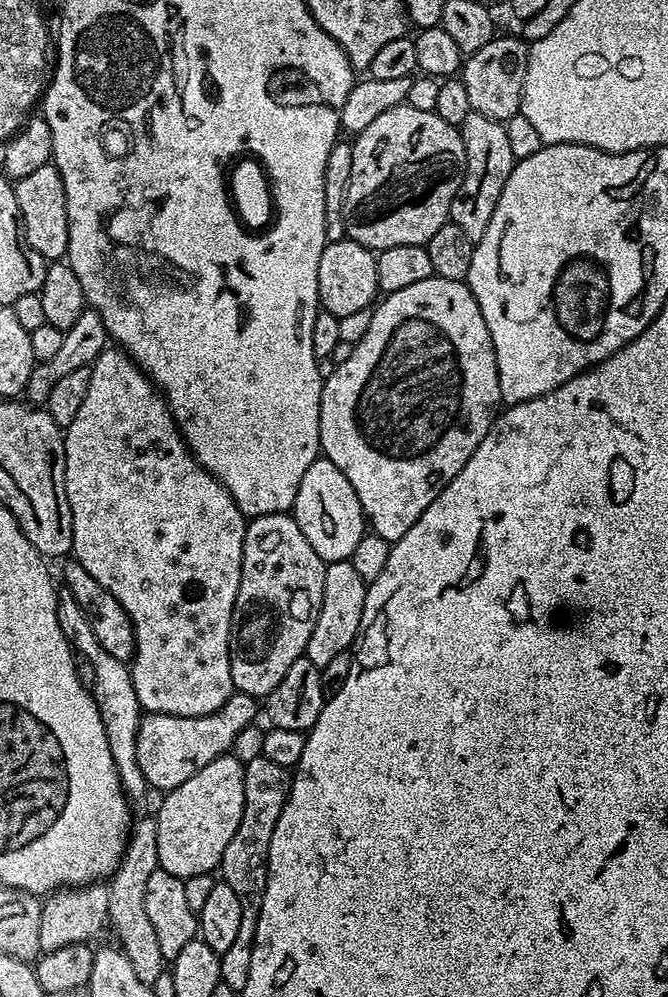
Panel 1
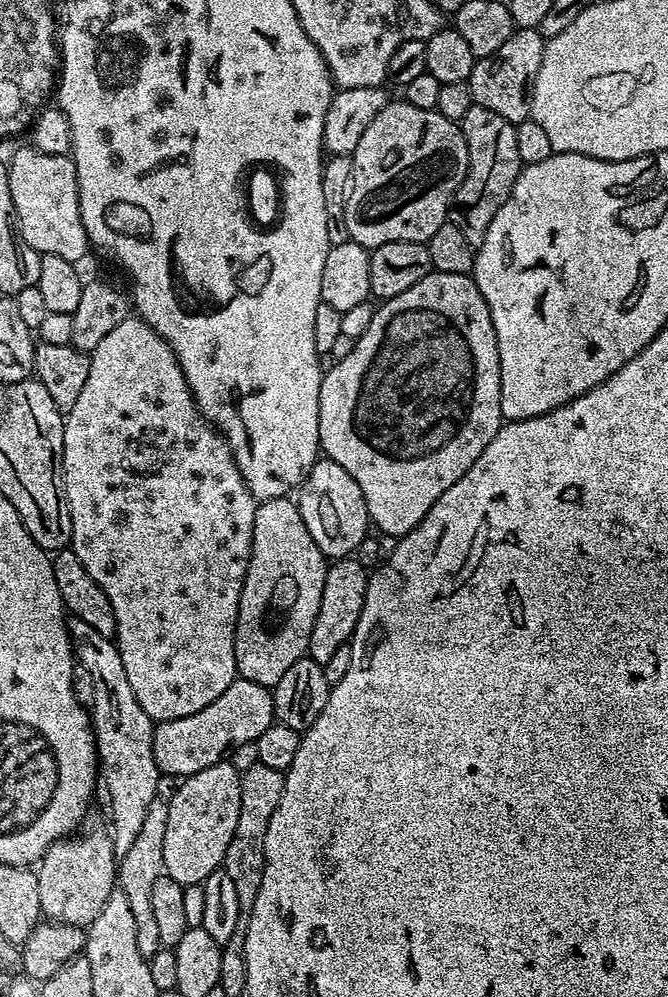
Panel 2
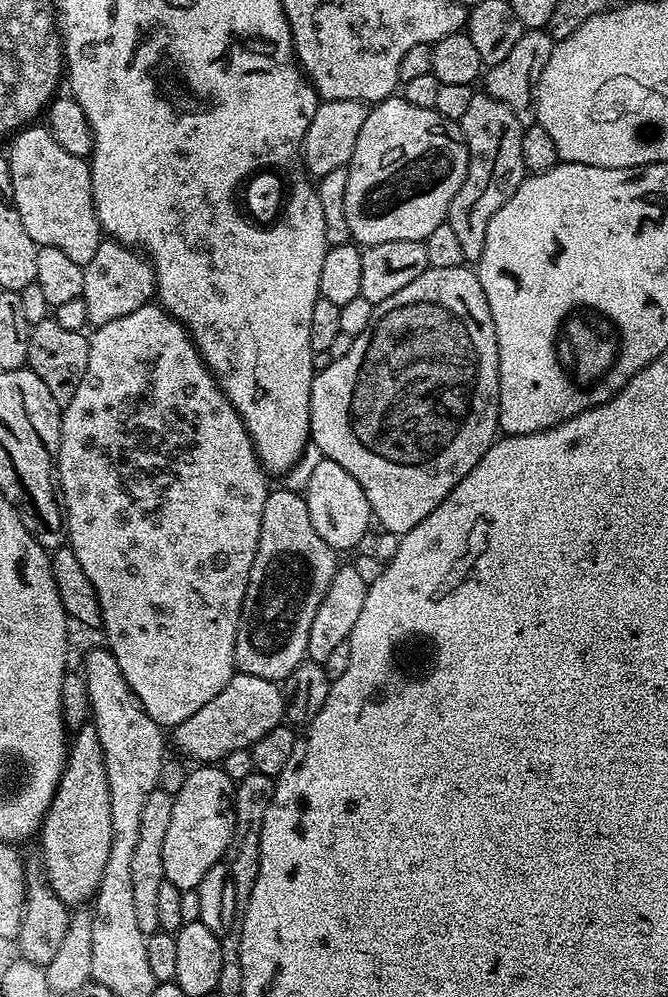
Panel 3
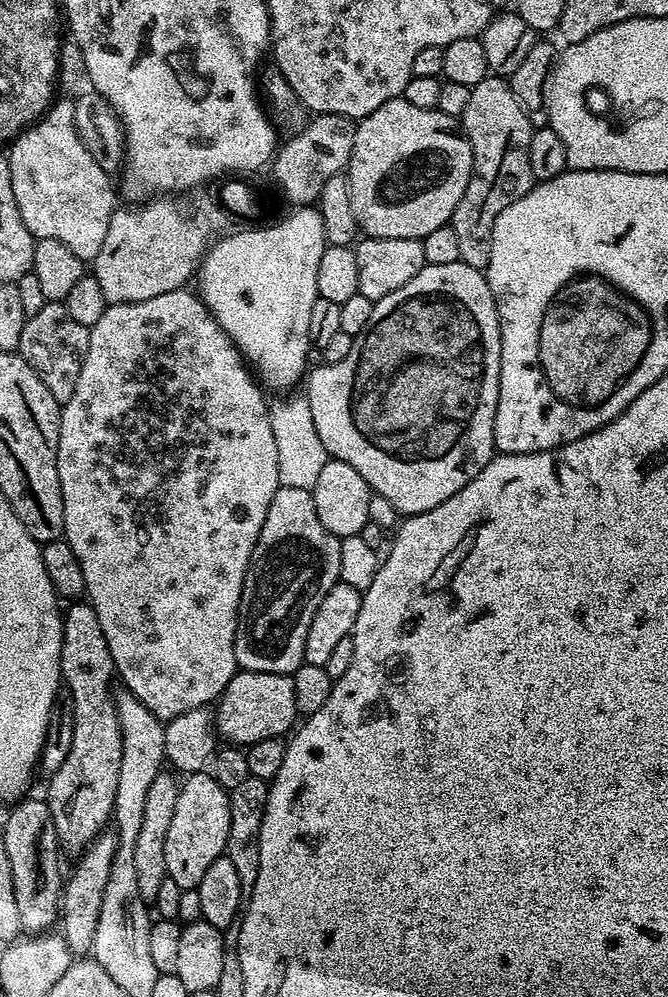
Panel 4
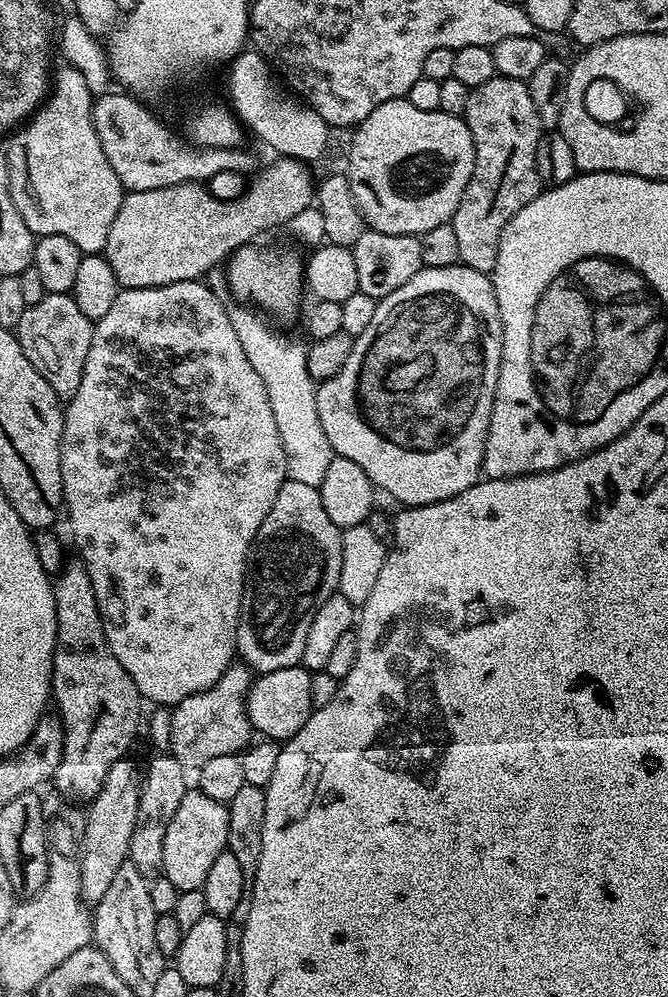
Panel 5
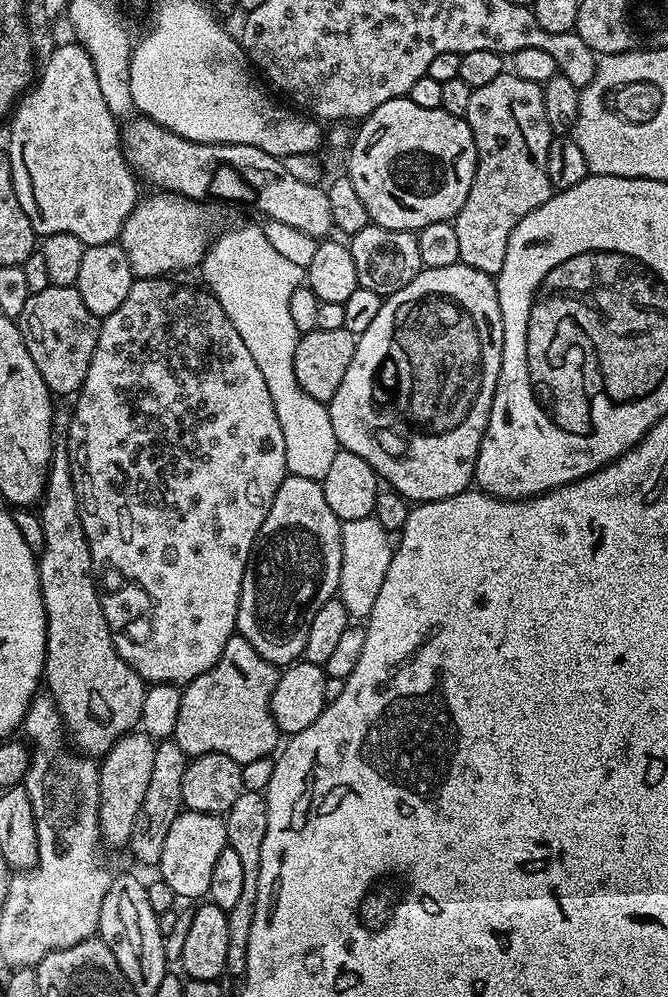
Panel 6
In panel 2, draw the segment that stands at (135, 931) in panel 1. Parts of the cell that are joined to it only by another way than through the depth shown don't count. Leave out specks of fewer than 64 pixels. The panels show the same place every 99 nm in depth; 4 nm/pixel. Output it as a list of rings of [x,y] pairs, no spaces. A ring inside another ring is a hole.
[[[157,798],[150,802],[150,810],[146,810],[146,818],[138,838],[118,860],[118,888],[126,894],[126,902],[130,902],[130,910],[134,914],[134,930],[138,934],[138,950],[145,958],[153,956],[162,946],[158,938],[158,925],[154,918],[154,909],[150,902],[150,890],[154,890],[154,882],[165,875],[162,858],[162,842],[166,839],[166,818],[168,817],[168,800]]]

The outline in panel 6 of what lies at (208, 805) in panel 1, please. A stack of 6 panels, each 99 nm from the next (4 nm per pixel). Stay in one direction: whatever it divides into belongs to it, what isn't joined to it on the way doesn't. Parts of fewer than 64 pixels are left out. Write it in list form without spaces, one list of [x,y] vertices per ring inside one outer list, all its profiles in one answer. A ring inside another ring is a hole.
[[[181,811],[170,826],[170,834],[166,834],[166,843],[162,845],[162,858],[158,865],[159,879],[174,890],[177,898],[184,896],[192,900],[195,896],[207,897],[210,886],[210,874],[214,871],[214,862],[218,862],[218,854],[228,847],[226,826],[220,816],[211,816],[205,812]]]

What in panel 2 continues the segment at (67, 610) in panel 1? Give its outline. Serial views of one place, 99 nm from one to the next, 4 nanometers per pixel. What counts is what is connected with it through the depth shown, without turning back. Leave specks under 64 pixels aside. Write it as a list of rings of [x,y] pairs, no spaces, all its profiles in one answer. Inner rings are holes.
[[[72,616],[67,621],[68,638],[72,642],[75,663],[86,666],[94,677],[94,702],[90,706],[92,731],[96,734],[96,753],[98,755],[98,772],[102,777],[102,788],[108,791],[108,804],[112,807],[112,828],[110,835],[112,845],[116,848],[117,857],[124,856],[126,850],[134,843],[134,838],[146,818],[146,810],[150,810],[150,802],[158,798],[156,792],[160,788],[162,773],[154,760],[154,721],[138,706],[138,698],[134,698],[134,690],[130,690],[130,681],[126,678],[126,669],[122,666],[122,654],[117,650],[113,637],[98,634],[90,622],[82,622],[82,618]]]

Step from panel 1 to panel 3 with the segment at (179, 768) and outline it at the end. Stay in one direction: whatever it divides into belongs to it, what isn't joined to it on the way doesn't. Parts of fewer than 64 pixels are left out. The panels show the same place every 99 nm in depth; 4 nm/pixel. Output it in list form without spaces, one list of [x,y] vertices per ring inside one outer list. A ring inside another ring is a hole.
[[[237,671],[222,694],[210,698],[202,710],[190,714],[186,722],[171,729],[170,740],[176,743],[178,751],[193,756],[196,762],[223,762],[226,754],[234,754],[234,750],[251,749],[252,744],[266,734],[266,730],[274,730],[284,719],[281,685],[275,680]]]

